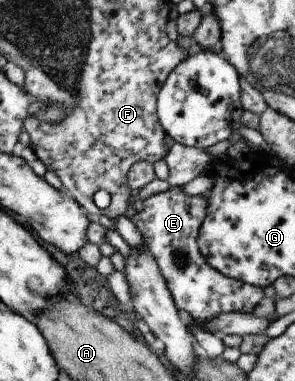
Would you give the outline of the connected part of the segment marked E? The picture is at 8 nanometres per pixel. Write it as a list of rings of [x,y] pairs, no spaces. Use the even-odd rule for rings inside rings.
[[[172,186],[164,193],[145,199],[144,203],[144,209],[131,220],[155,255],[175,306],[188,311],[198,325],[224,312],[252,313],[264,297],[264,288],[221,274],[206,263],[199,250],[197,237],[207,208],[203,191],[196,196],[186,196],[182,187]]]

